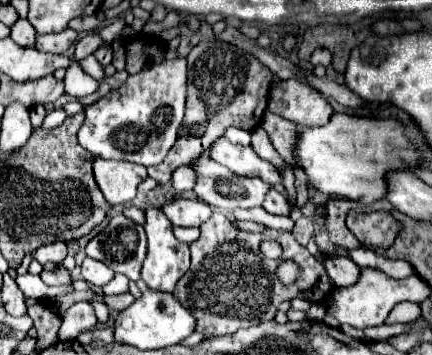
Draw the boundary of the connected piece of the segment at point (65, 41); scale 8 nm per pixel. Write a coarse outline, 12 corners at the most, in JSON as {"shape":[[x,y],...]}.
{"shape":[[71,28],[37,36],[35,48],[65,54],[79,34]]}

